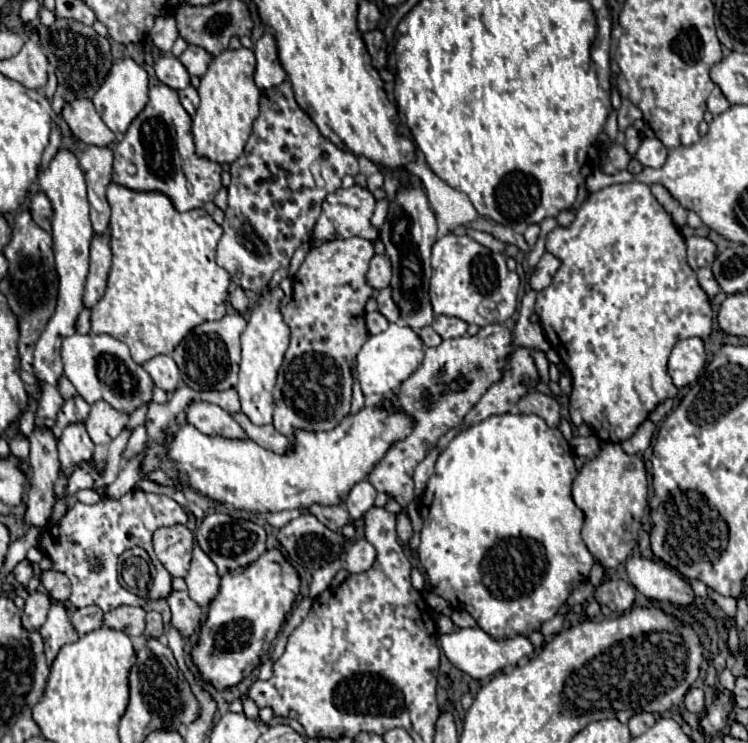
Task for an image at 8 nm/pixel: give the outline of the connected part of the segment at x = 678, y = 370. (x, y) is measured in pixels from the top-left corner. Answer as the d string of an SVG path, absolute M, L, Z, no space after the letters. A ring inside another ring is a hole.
M699 337L681 339L671 351L669 357L669 375L677 389L683 389L697 381L699 371L705 367L705 347Z

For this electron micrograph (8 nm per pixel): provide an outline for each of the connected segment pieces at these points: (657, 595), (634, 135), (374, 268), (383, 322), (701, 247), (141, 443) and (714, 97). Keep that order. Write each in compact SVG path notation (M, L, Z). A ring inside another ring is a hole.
M633 553L625 565L629 581L639 593L647 599L669 601L681 607L689 607L695 601L691 585L671 567L655 559L645 559L639 553Z
M629 127L625 131L625 149L629 155L635 155L635 151L639 149L639 143L641 143L641 137L639 137L639 131L635 127Z
M385 253L373 255L371 267L369 267L369 273L367 273L367 281L373 289L383 289L383 285L389 285L389 281L391 281L391 261Z
M379 311L367 313L365 319L367 319L367 327L369 327L369 333L371 333L371 335L373 335L373 333L381 333L381 331L385 331L387 325L389 325L389 321L387 321Z
M693 235L687 239L687 263L691 265L691 269L711 265L711 261L715 259L715 251L717 251L715 243L707 237Z
M137 427L137 429L131 433L131 437L129 437L129 441L127 441L121 457L123 457L123 459L135 457L135 455L145 447L145 443L147 443L147 431L145 431L145 427Z
M715 87L707 99L707 109L713 113L713 115L719 115L723 113L725 109L729 109L729 101L725 99L725 95L721 93L719 87Z

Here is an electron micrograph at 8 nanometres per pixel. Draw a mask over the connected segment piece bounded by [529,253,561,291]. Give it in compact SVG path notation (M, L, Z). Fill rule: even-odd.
M543 253L543 257L539 259L539 263L537 263L537 267L535 267L535 271L533 271L531 279L529 279L531 289L533 289L533 291L545 289L545 287L551 283L551 279L553 279L555 271L559 269L559 265L561 265L561 263L559 263L557 257L553 257L551 253Z

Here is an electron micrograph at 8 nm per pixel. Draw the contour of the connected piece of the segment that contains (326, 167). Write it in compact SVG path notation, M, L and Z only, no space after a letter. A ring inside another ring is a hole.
M289 81L271 87L261 93L261 113L253 123L253 133L245 145L243 155L231 163L231 185L229 185L229 207L223 221L223 237L217 247L217 265L227 269L227 273L245 289L257 293L269 283L273 273L281 267L289 267L295 249L311 239L311 229L321 213L321 203L333 189L341 187L345 175L355 177L359 173L357 157L349 151L337 149L327 141L317 125L307 117L307 113L297 105ZM315 167L319 167L319 181L315 177ZM249 227L249 235L243 233Z

